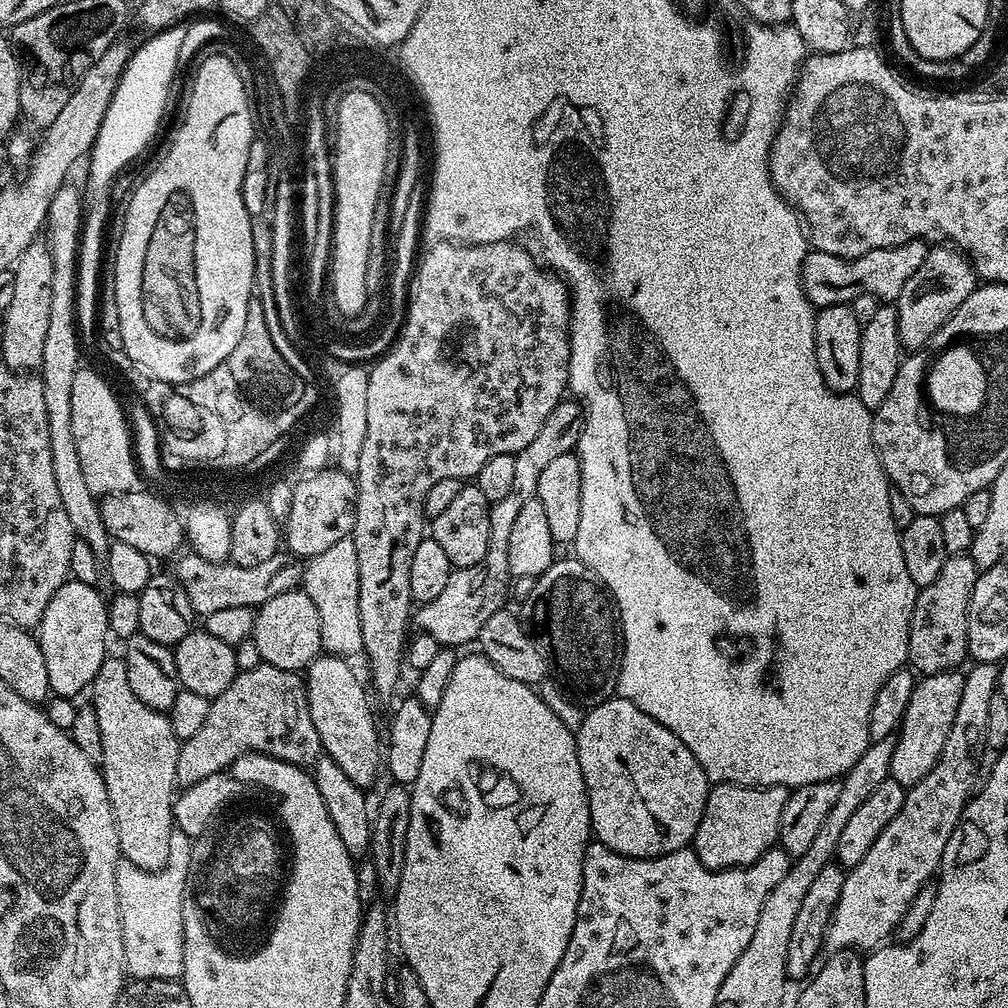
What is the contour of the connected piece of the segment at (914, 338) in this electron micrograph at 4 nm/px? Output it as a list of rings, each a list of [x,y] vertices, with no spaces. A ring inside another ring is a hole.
[[[932,246],[926,254],[926,262],[918,266],[906,286],[902,286],[902,294],[894,301],[898,314],[898,334],[900,346],[904,350],[920,350],[928,343],[942,325],[970,298],[972,291],[978,286],[976,269],[972,261],[955,246]]]

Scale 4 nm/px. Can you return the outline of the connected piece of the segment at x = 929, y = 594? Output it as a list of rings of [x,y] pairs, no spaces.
[[[971,555],[949,556],[938,578],[917,591],[914,614],[910,618],[908,664],[920,676],[951,672],[959,669],[963,660],[969,659],[968,603],[970,594],[974,594],[977,575],[978,569]]]

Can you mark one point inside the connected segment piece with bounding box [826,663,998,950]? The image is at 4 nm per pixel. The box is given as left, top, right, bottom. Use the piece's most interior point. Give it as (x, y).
(914, 840)

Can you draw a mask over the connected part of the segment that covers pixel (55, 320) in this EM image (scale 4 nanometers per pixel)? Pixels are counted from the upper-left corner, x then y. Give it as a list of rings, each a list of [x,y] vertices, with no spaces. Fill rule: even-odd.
[[[66,182],[54,194],[46,221],[46,243],[54,262],[54,278],[50,288],[50,323],[46,330],[46,342],[42,345],[42,362],[38,375],[42,382],[42,395],[46,401],[46,422],[50,426],[50,458],[54,458],[54,482],[62,497],[62,506],[74,526],[76,539],[86,542],[98,558],[101,570],[107,569],[108,551],[114,543],[102,522],[100,500],[86,486],[86,473],[78,458],[78,445],[74,442],[74,430],[70,426],[70,394],[74,390],[74,374],[82,367],[80,340],[76,337],[76,268],[82,243],[82,225],[86,219],[86,205],[81,189]]]

